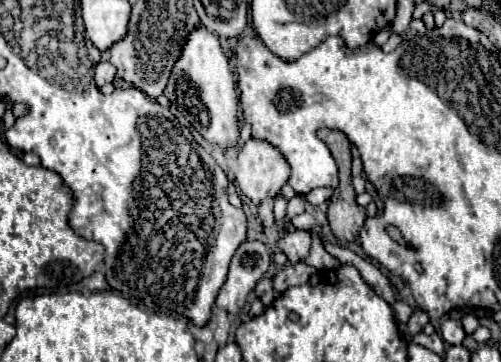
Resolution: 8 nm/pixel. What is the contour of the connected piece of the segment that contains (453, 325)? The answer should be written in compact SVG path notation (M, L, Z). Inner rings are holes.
M452 318L444 320L444 324L440 328L440 334L448 344L462 344L462 340L466 338L466 332L464 332L462 324L458 320L452 320Z

